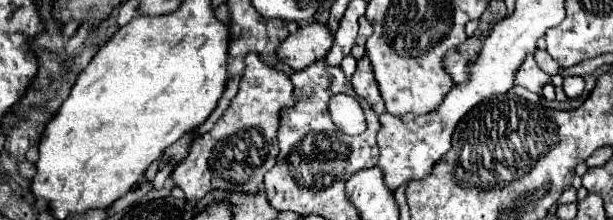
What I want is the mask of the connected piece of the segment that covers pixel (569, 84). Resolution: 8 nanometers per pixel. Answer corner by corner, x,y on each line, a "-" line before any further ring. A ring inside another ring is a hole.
566,77
564,79
564,91
570,99
576,99
584,91
584,79
582,77

